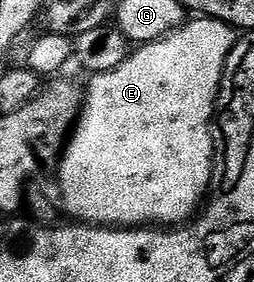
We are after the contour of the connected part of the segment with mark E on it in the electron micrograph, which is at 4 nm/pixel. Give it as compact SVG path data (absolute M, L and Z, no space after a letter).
M193 17L186 22L184 27L179 28L178 31L172 31L165 39L138 46L129 58L123 61L123 65L119 65L119 69L106 75L94 75L88 80L90 82L89 91L87 87L83 95L83 114L77 126L74 127L68 143L65 144L65 153L59 164L61 199L65 202L66 213L73 218L70 220L80 221L85 225L116 227L118 229L153 229L158 225L169 229L194 218L195 212L202 206L215 179L213 135L209 132L209 126L212 123L214 126L215 123L215 108L219 103L221 74L225 72L225 59L233 52L233 46L237 43L238 38L238 32L234 28L228 27L223 21Z

